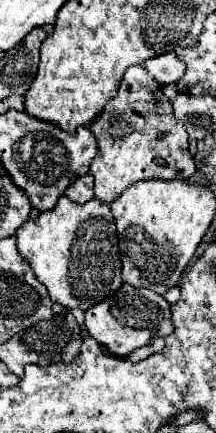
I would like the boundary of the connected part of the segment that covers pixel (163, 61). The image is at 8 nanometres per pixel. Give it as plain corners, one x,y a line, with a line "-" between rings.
163,53
163,55
157,55
153,59
147,59
145,65
149,75
159,83
159,85
169,85
169,83
177,83
183,73
185,73
185,67
183,63
177,59
177,55
173,53

